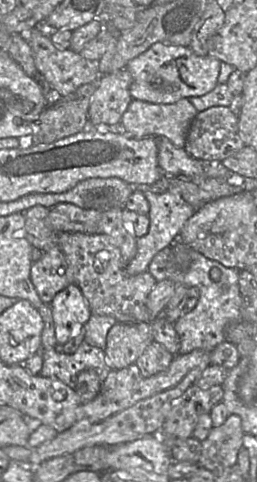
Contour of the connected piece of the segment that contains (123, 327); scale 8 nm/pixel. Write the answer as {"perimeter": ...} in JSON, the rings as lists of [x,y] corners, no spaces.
{"perimeter":[[[118,322],[106,339],[105,361],[109,370],[118,370],[136,363],[153,342],[151,323]]]}

